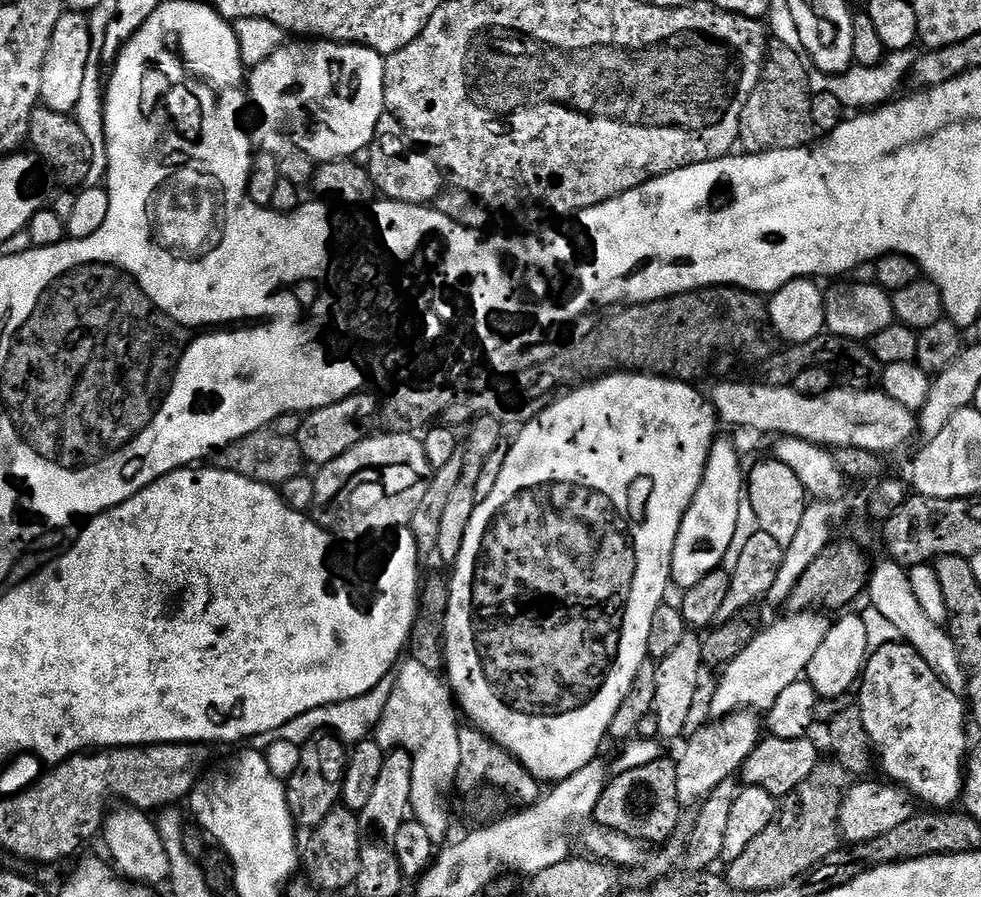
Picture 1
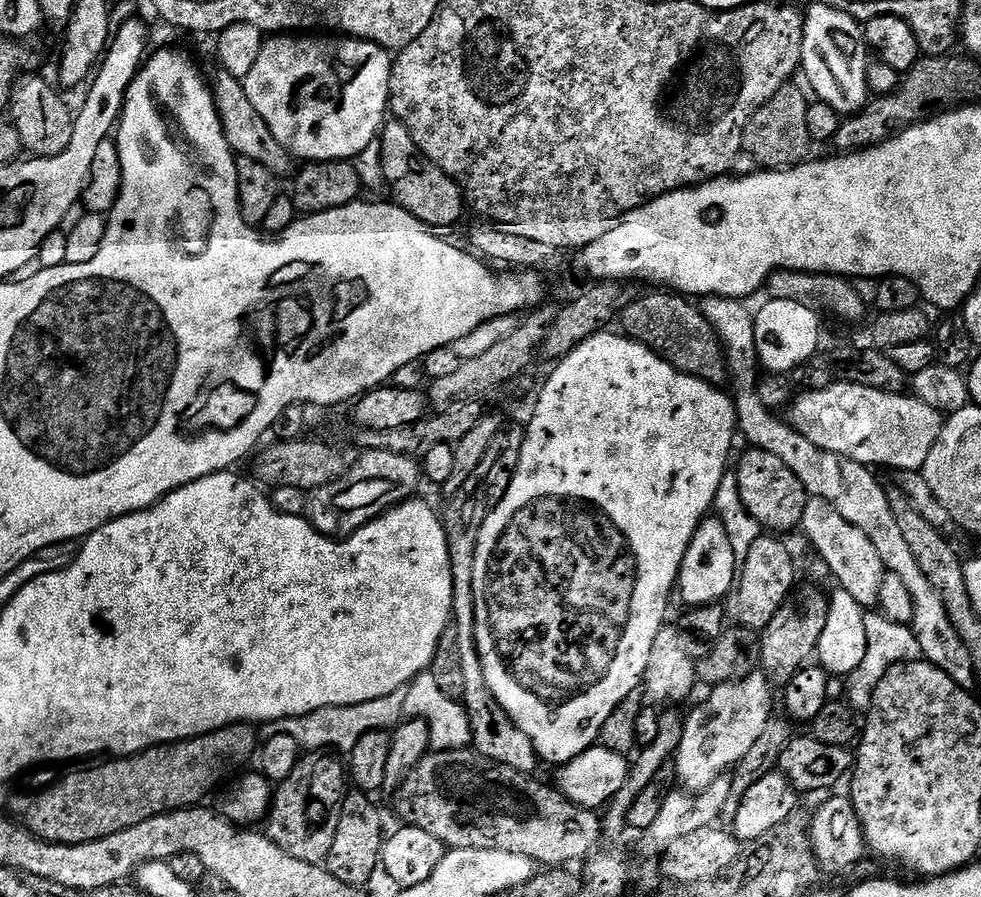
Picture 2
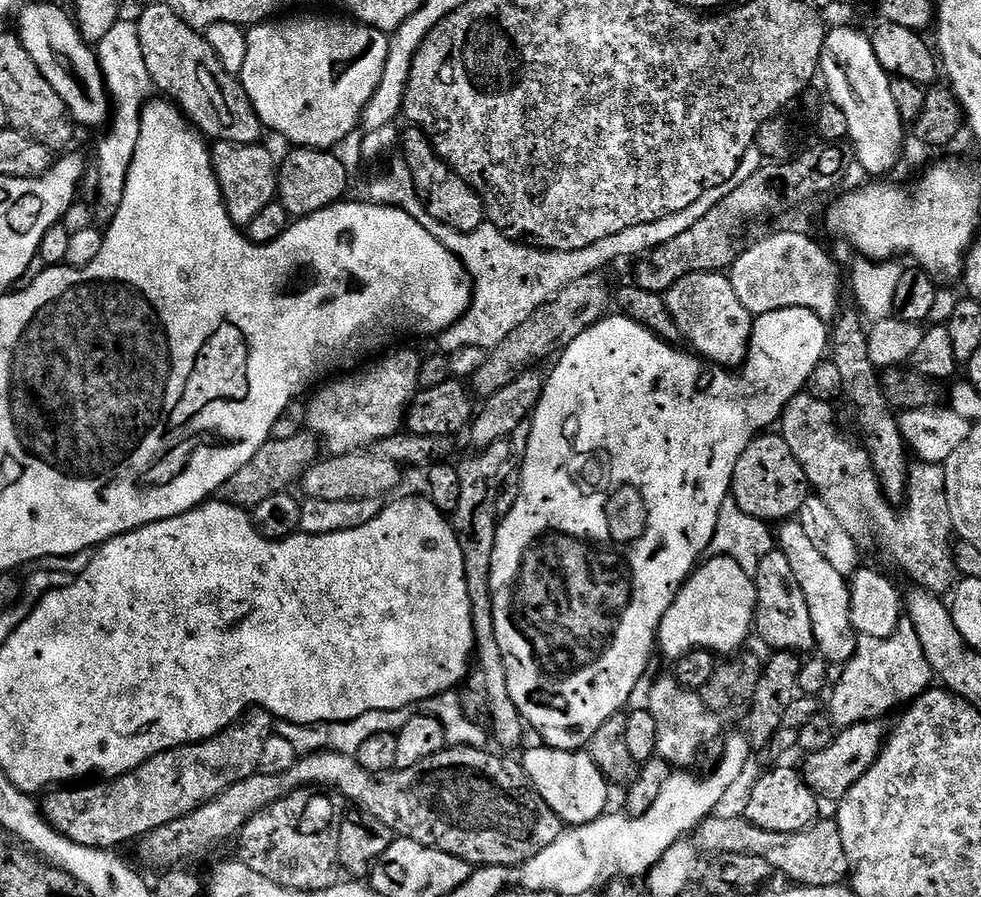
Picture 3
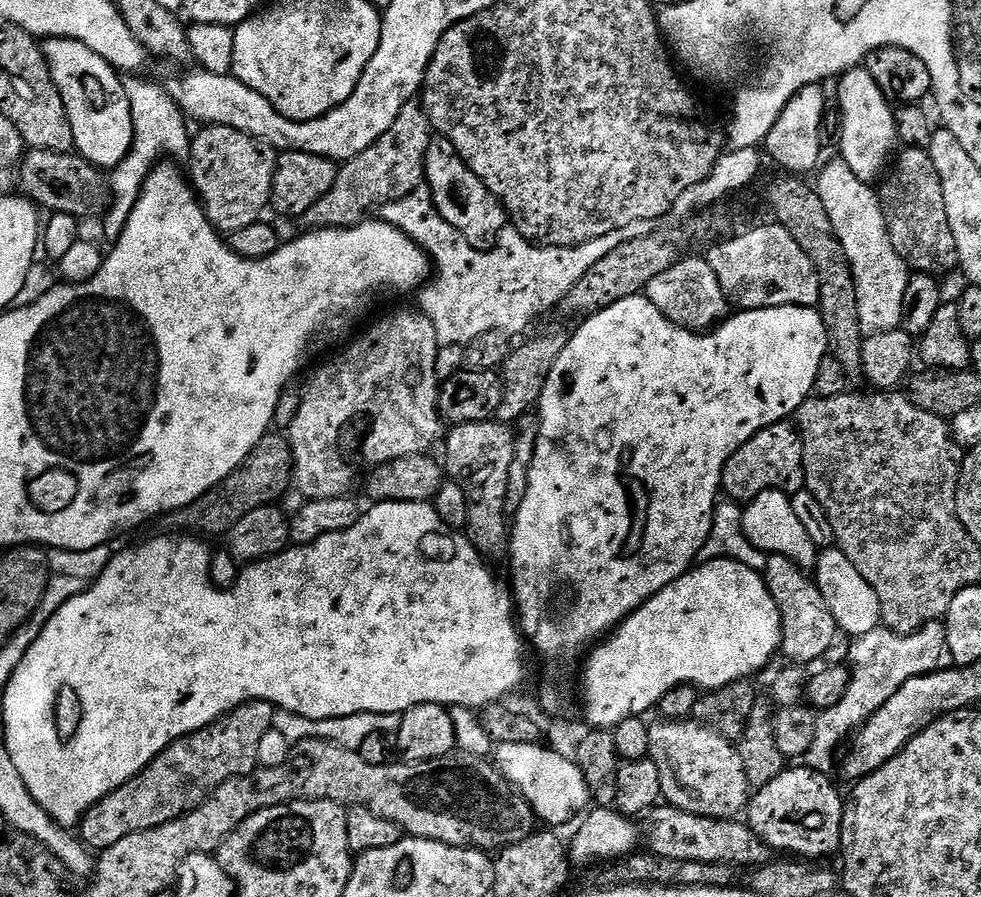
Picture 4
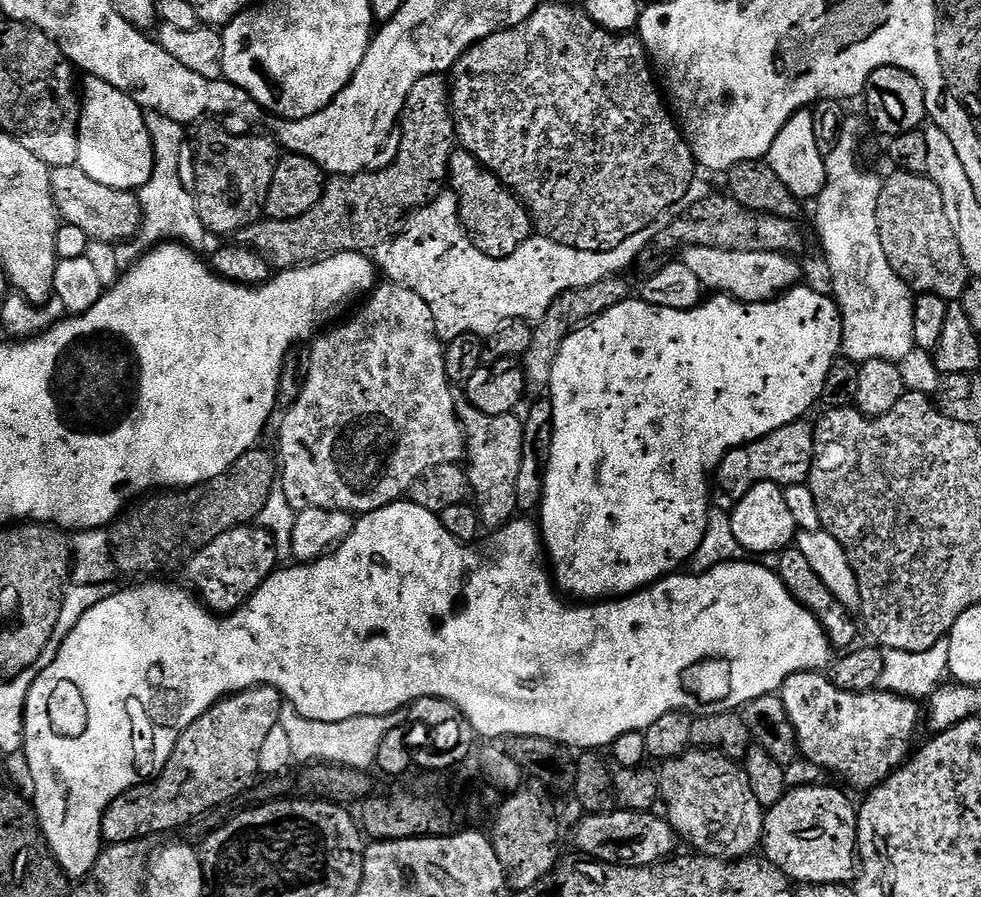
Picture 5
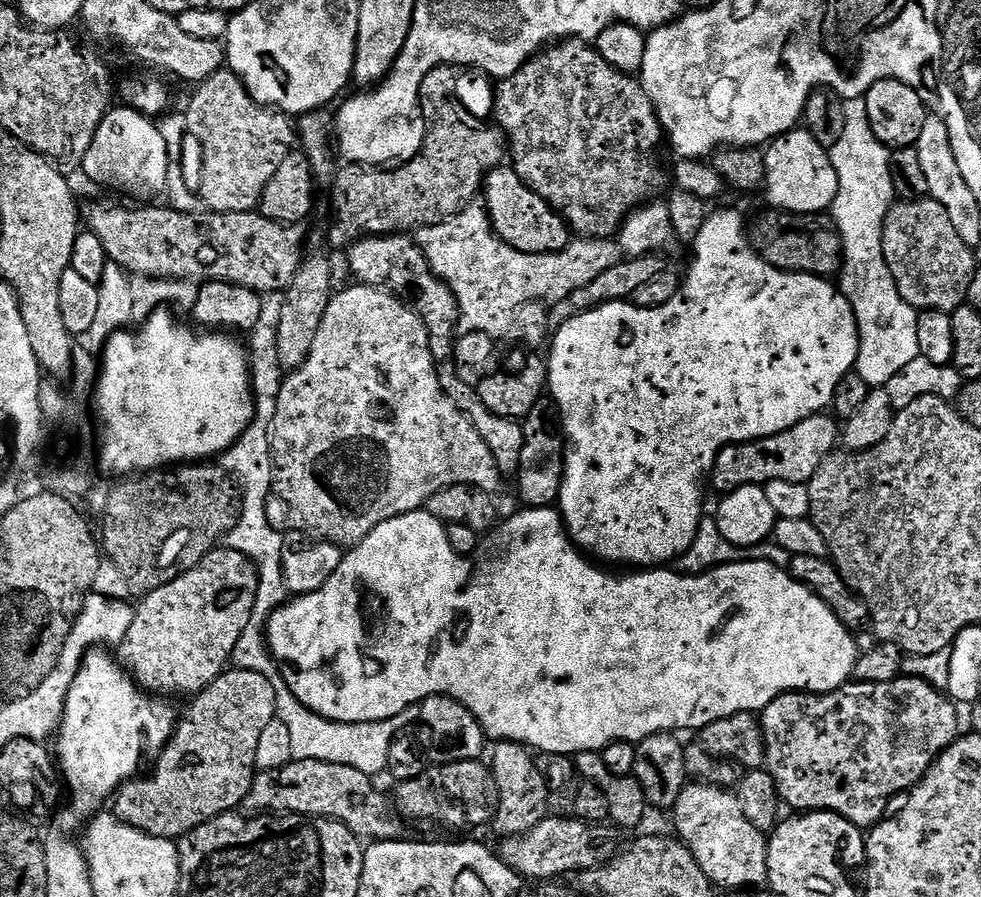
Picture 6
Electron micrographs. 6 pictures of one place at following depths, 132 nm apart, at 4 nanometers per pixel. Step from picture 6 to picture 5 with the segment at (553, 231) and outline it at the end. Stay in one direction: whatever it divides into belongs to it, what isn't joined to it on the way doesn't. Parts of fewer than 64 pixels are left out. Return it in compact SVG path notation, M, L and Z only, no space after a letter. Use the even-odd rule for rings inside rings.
M457 150L452 153L448 163L447 183L450 185L451 192L456 196L456 204L460 208L460 220L464 223L468 235L472 237L472 245L482 254L486 254L495 260L501 260L510 254L514 254L514 250L518 250L518 246L522 246L527 240L532 239L534 229L527 208L490 169L483 168L478 162L478 158L474 158L469 152Z

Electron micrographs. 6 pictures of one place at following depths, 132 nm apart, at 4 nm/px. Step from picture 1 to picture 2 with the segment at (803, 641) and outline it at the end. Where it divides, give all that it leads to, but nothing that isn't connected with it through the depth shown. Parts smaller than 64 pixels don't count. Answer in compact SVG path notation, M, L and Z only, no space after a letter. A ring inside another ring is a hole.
M753 674L733 684L720 684L711 689L705 704L684 716L682 742L674 757L676 772L684 783L683 791L700 793L724 773L731 773L746 758L747 752L758 742L762 730L773 719L772 692L762 674Z

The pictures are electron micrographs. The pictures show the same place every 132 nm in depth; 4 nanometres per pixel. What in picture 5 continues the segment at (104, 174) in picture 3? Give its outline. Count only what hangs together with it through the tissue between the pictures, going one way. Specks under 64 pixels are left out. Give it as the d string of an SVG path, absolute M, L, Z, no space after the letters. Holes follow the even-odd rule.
M145 111L146 129L149 130L153 144L153 173L149 181L139 188L140 230L131 242L115 245L118 268L128 271L141 255L165 238L180 238L183 232L201 231L195 195L184 185L184 176L180 173L180 155L184 152L185 125L174 122L157 112Z

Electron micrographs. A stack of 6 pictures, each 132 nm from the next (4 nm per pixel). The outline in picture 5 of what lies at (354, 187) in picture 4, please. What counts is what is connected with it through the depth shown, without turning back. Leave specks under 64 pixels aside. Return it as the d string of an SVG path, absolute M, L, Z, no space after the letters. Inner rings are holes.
M440 74L418 78L404 103L402 131L398 136L398 151L393 164L371 172L360 172L356 176L329 179L324 185L322 198L313 208L306 210L306 214L289 220L261 218L239 233L239 243L256 249L256 253L276 270L303 268L305 264L314 264L325 256L333 256L339 252L371 253L383 240L401 231L402 225L412 213L440 195L448 179L448 163L457 148L456 124L452 120L450 107L449 81Z

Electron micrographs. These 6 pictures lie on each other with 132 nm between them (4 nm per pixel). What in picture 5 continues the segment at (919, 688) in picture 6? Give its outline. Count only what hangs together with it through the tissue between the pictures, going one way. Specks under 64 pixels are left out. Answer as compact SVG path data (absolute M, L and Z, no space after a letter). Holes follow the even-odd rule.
M823 671L790 674L778 695L794 728L799 755L825 773L841 776L849 789L871 790L887 780L909 759L916 727L922 724L922 708L915 699L883 690L847 692L836 688Z

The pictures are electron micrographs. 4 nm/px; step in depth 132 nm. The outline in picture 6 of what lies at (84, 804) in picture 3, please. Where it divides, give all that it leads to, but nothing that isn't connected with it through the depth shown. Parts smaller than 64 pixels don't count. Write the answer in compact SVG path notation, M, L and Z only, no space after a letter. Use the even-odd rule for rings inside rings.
M233 667L231 670L224 671L217 680L210 682L210 686L206 686L202 691L195 693L192 702L193 704L185 712L182 712L182 715L179 717L176 731L167 737L166 743L159 753L158 759L155 761L157 764L156 769L152 772L152 776L146 777L145 780L133 778L121 784L114 793L114 801L116 800L114 815L118 819L123 820L131 828L137 828L146 834L157 836L158 838L166 838L167 840L179 841L180 837L186 835L190 830L202 826L202 822L210 822L214 818L223 816L226 812L239 809L243 805L245 798L248 797L252 780L258 771L256 759L258 758L258 741L260 735L262 734L262 730L266 730L266 726L270 726L270 722L276 719L276 695L274 694L274 686L270 682L270 678L266 678L254 670L242 670L241 668Z

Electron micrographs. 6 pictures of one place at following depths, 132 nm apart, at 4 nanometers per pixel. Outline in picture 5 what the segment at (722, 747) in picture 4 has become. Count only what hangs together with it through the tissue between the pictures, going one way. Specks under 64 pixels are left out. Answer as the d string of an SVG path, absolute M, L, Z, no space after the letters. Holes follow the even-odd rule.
M689 750L673 760L665 760L658 768L659 799L666 819L681 841L689 840L701 856L715 856L717 860L739 860L757 851L764 835L764 813L750 790L748 775L737 761L717 756L715 752Z

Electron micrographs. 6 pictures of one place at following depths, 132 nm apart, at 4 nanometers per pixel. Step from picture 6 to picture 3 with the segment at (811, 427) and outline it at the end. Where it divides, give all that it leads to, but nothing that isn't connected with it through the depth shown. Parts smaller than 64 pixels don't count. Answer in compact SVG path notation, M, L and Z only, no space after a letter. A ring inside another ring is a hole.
M760 434L742 450L742 458L734 466L731 499L735 507L765 522L783 521L800 511L810 494L810 485L798 458L779 434Z

